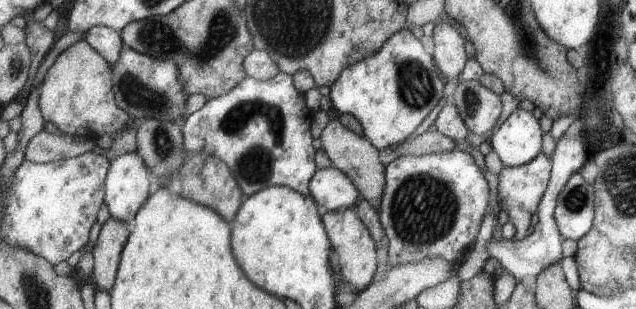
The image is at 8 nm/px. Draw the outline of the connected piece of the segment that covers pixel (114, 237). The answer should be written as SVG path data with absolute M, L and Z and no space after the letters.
M110 217L101 226L99 237L92 248L95 260L92 280L97 290L110 291L114 286L121 254L131 229L130 225L123 220Z

